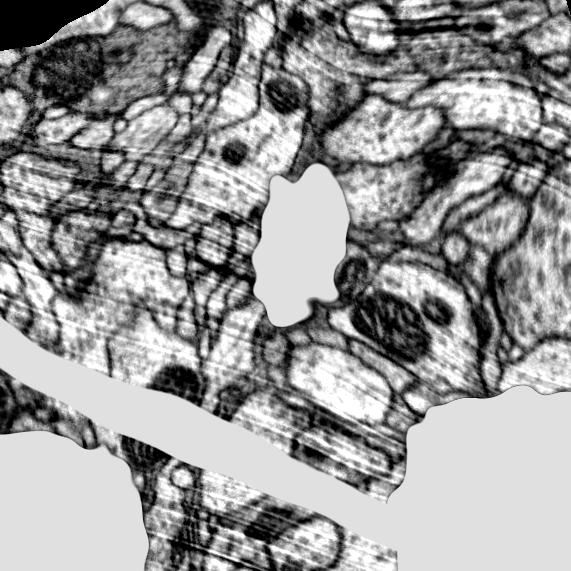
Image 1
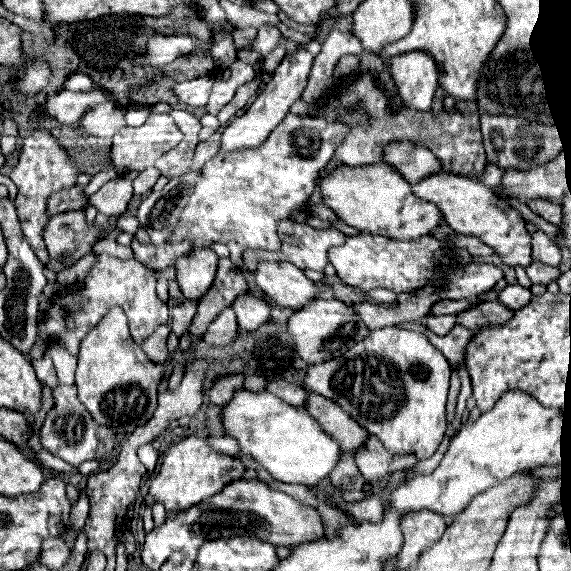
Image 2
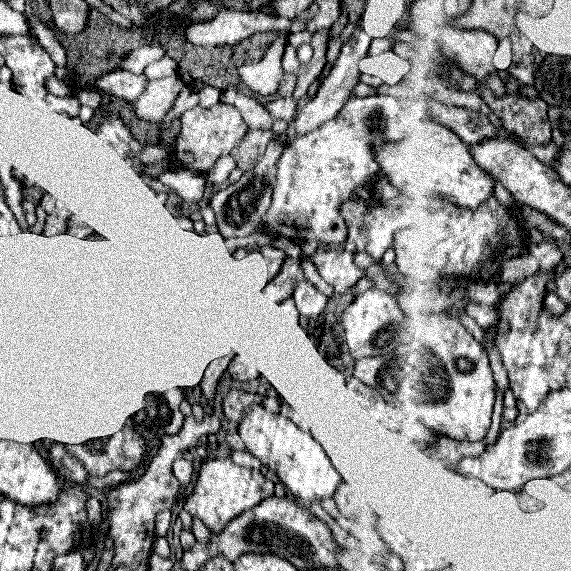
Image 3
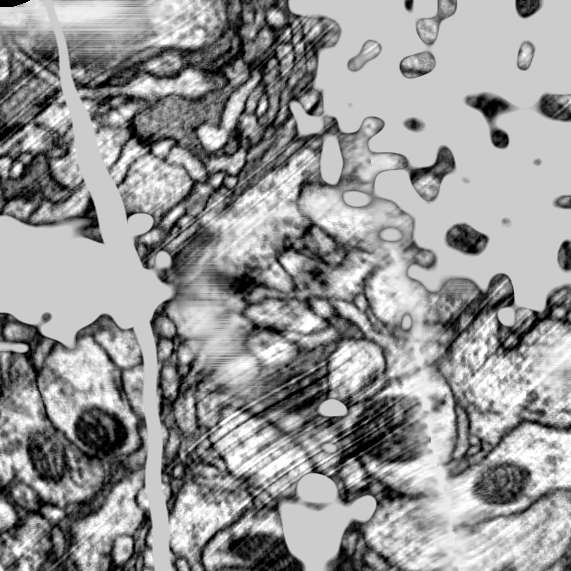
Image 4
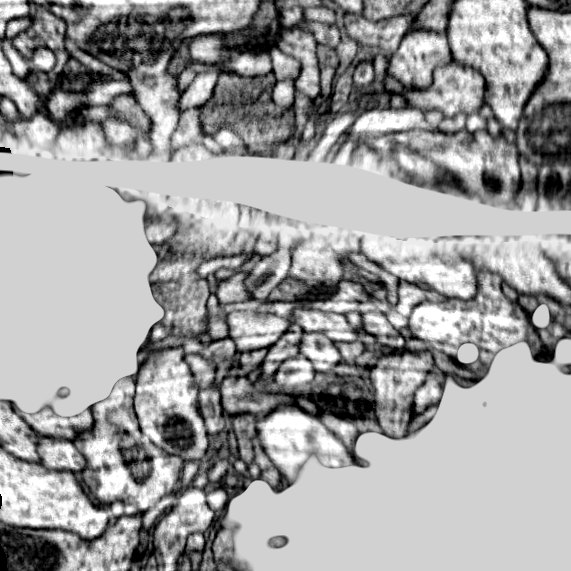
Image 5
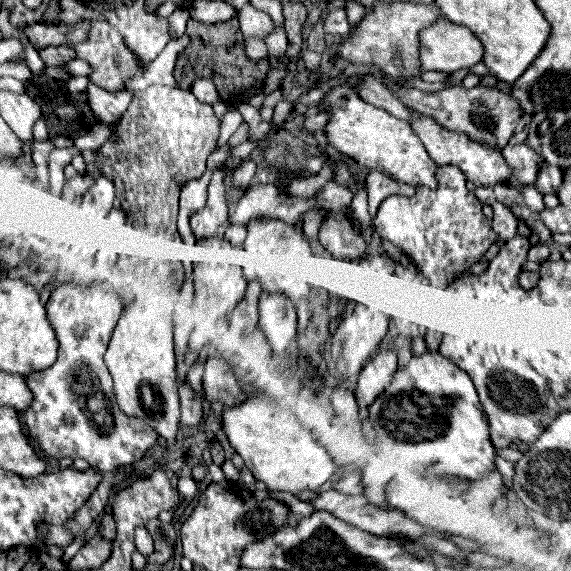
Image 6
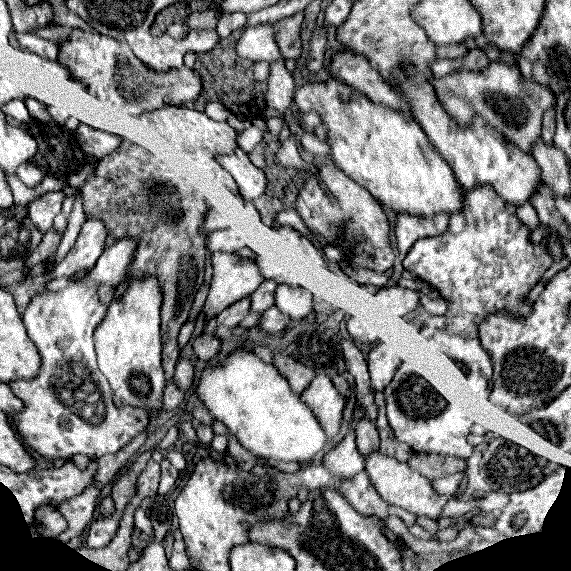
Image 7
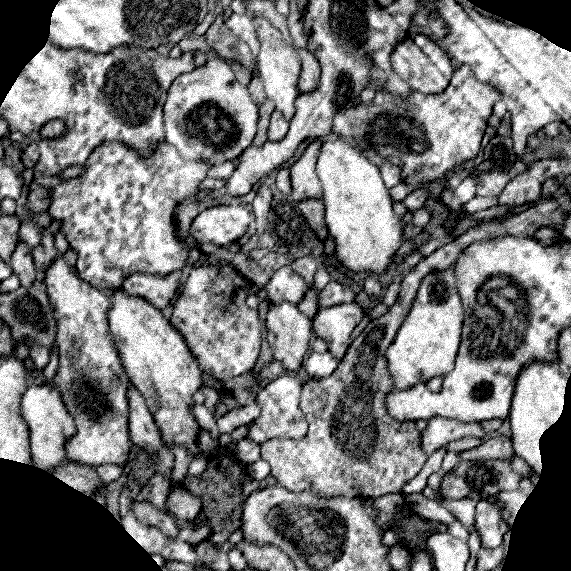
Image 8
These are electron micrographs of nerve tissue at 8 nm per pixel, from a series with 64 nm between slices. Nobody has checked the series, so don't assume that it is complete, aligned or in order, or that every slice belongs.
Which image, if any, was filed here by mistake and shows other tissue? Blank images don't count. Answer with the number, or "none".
none

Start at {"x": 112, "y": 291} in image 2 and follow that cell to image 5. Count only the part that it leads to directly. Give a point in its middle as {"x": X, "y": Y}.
{"x": 204, "y": 372}

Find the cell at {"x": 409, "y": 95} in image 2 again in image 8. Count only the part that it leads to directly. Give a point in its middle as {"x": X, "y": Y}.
{"x": 50, "y": 427}

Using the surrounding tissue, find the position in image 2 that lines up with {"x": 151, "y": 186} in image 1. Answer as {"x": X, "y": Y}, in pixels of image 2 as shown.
{"x": 150, "y": 197}

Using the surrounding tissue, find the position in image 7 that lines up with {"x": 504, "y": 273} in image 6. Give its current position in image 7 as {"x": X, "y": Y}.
{"x": 550, "y": 305}

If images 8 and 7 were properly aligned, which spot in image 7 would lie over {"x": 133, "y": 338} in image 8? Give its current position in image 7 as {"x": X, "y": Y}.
{"x": 407, "y": 157}

